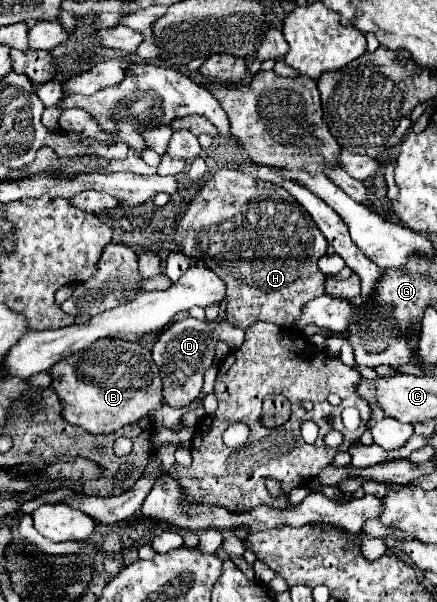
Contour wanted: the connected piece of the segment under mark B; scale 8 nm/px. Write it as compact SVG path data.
M100 338L90 348L80 350L78 354L72 354L70 358L64 358L62 362L54 364L54 368L50 368L50 372L54 376L52 388L58 392L62 404L64 404L64 418L70 424L88 430L94 436L112 434L122 426L136 424L142 418L150 416L154 408L160 408L162 404L166 404L164 396L162 396L162 376L150 356L148 344L128 342L128 340L120 340L120 338Z

